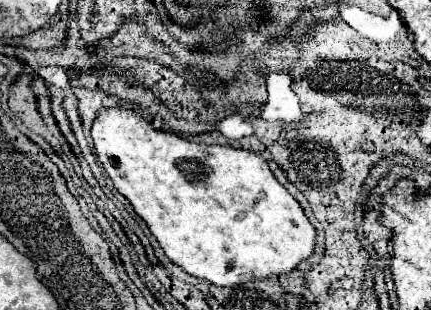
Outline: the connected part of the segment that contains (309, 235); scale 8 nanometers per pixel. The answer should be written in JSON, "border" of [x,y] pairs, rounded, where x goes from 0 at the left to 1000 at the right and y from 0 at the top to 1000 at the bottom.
{"border":[[[288,348],[227,361],[213,400],[213,458],[265,606],[343,723],[381,819],[441,890],[473,897],[501,923],[622,903],[682,877],[733,806],[738,742],[710,703],[696,652],[640,581],[622,523],[580,484],[478,471],[413,445],[408,432],[362,419],[325,368]]]}

